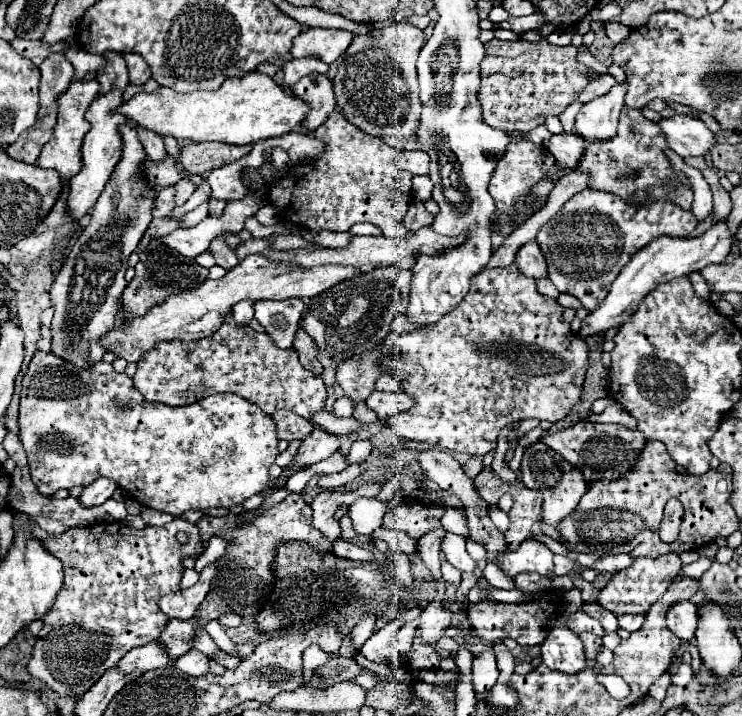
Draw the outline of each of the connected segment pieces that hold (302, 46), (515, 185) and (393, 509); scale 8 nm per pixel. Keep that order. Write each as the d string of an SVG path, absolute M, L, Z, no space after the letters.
M308 28L300 32L294 42L290 54L294 58L318 58L326 64L336 62L346 48L350 46L354 34L344 30L328 30L328 28Z
M528 140L518 142L518 144L508 144L506 152L496 162L494 174L492 174L490 184L488 184L488 192L496 202L496 212L492 214L492 220L498 220L500 214L510 210L518 198L526 196L530 192L530 188L544 178L554 178L554 180L562 178L562 174L558 174L558 162L548 149L543 146L536 146Z
M396 494L390 500L390 508L384 516L382 526L404 530L410 538L418 540L428 530L440 526L440 516L444 514L444 508L426 506L418 500L406 500L402 494Z

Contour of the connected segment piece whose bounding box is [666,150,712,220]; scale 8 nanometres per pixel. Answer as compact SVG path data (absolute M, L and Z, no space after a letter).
M666 150L666 156L670 158L672 166L674 166L676 170L680 170L682 174L686 174L688 180L690 180L690 186L692 186L692 190L694 190L694 204L692 204L694 216L696 216L698 220L706 218L706 216L712 212L712 192L710 192L708 182L706 182L704 176L702 176L702 172L700 172L698 168L688 166L678 154L674 154L674 152L670 152L670 150Z

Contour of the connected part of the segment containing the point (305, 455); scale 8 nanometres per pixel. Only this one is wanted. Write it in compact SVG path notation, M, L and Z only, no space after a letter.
M314 426L314 430L302 440L302 446L292 462L300 464L300 466L310 466L314 462L326 460L338 448L340 448L340 444L338 444L338 438L334 434L326 432L320 426Z

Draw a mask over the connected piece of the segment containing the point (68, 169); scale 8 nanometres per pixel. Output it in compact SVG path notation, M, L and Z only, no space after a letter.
M80 78L72 80L70 86L66 88L66 92L56 96L56 106L58 106L58 122L54 126L54 134L52 140L44 144L40 158L38 158L38 166L42 168L54 168L60 172L62 180L68 180L70 176L74 176L74 172L78 172L78 168L82 168L82 154L80 154L80 146L82 146L82 138L84 134L90 130L90 122L84 118L88 104L98 96L100 84L98 80L86 80L82 82Z

